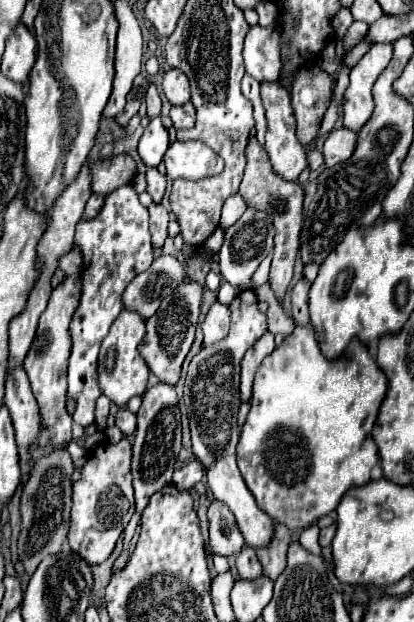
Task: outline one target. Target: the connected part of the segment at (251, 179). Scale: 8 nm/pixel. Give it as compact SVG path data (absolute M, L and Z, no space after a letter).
M254 136L248 140L246 158L248 158L248 166L244 170L244 178L242 178L238 194L244 198L246 206L264 210L272 216L276 236L274 236L274 256L272 256L272 266L270 266L270 284L272 284L278 300L282 300L286 288L290 286L292 268L294 268L294 260L296 260L296 252L298 252L304 188L298 182L286 182L284 178L278 178L278 174L274 174L274 168L270 166L270 158L268 158L264 146Z

